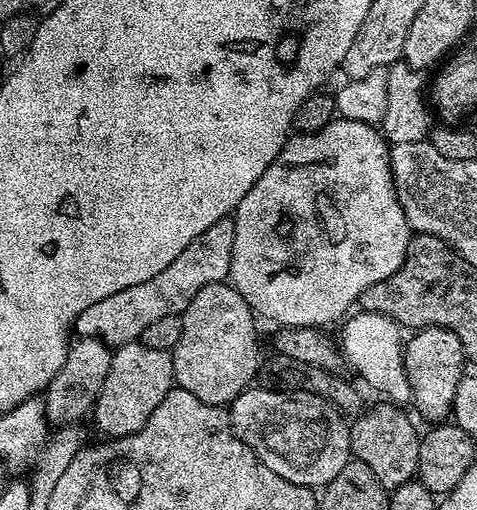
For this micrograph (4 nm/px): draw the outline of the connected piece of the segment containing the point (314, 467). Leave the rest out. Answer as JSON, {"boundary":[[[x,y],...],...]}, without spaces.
{"boundary":[[[255,389],[243,390],[229,403],[235,435],[277,476],[302,486],[327,486],[353,458],[348,419],[321,396],[307,391]]]}

